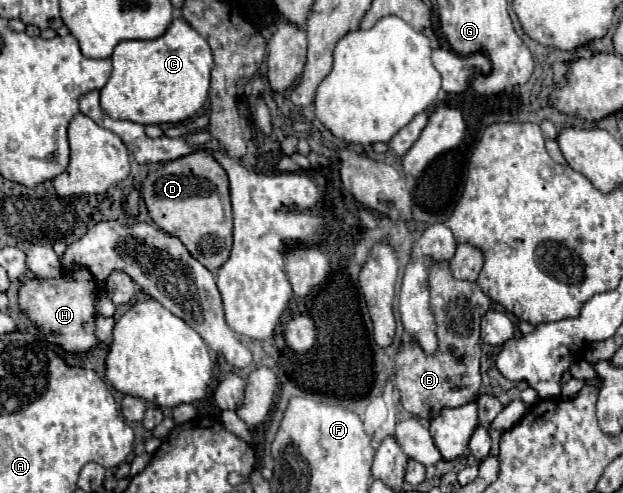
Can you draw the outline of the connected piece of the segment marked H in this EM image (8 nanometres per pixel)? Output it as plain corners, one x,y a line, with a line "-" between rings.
76,268
60,278
24,280
20,288
20,308
38,326
40,334
68,352
88,352
98,344
94,336
96,316
96,282
88,268

